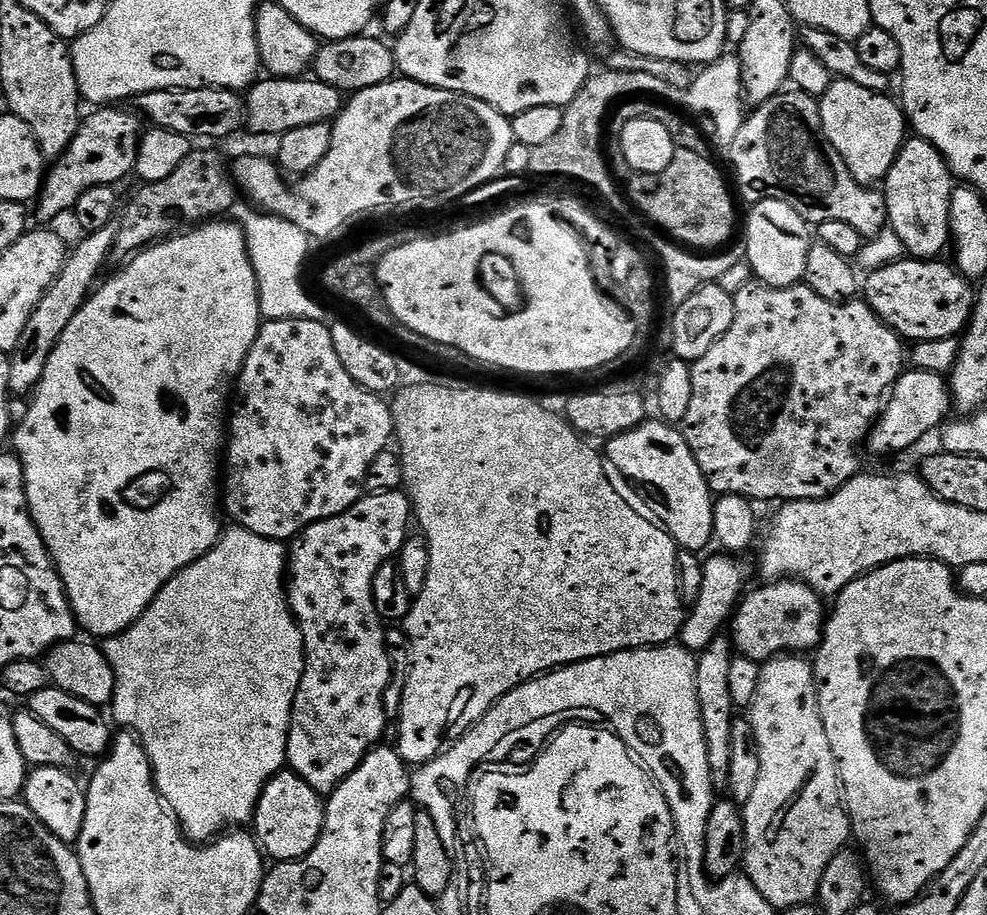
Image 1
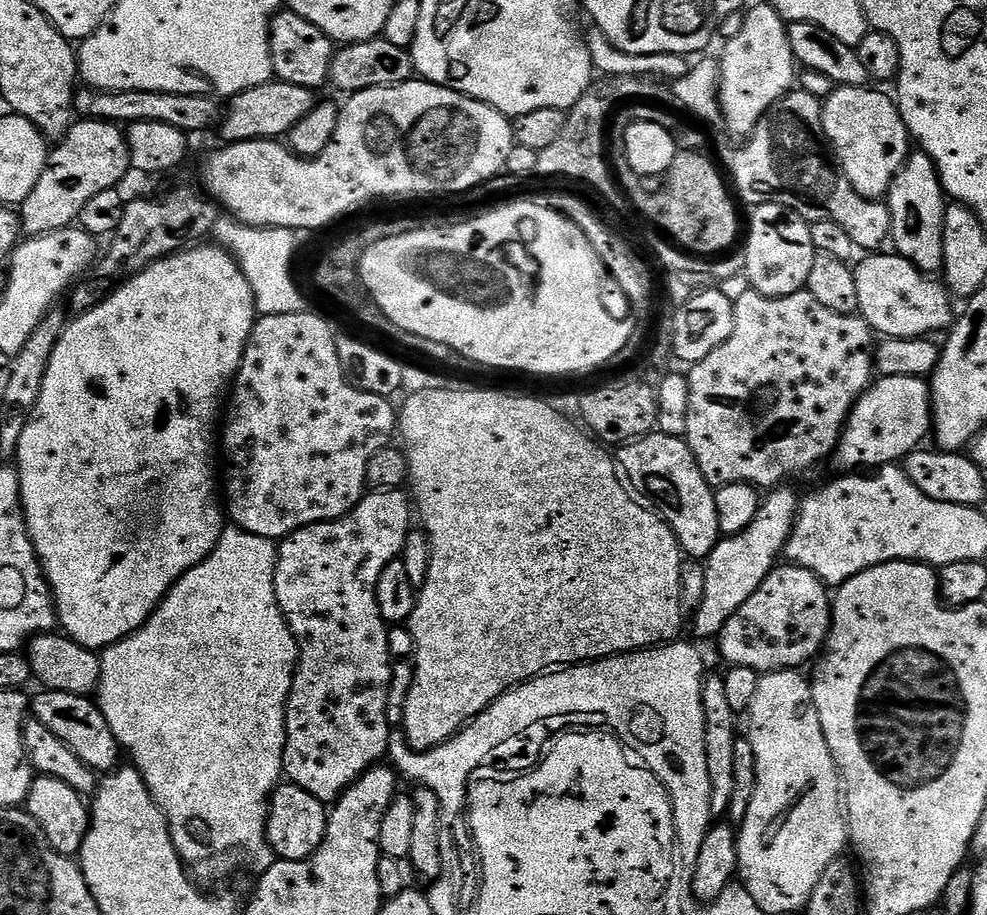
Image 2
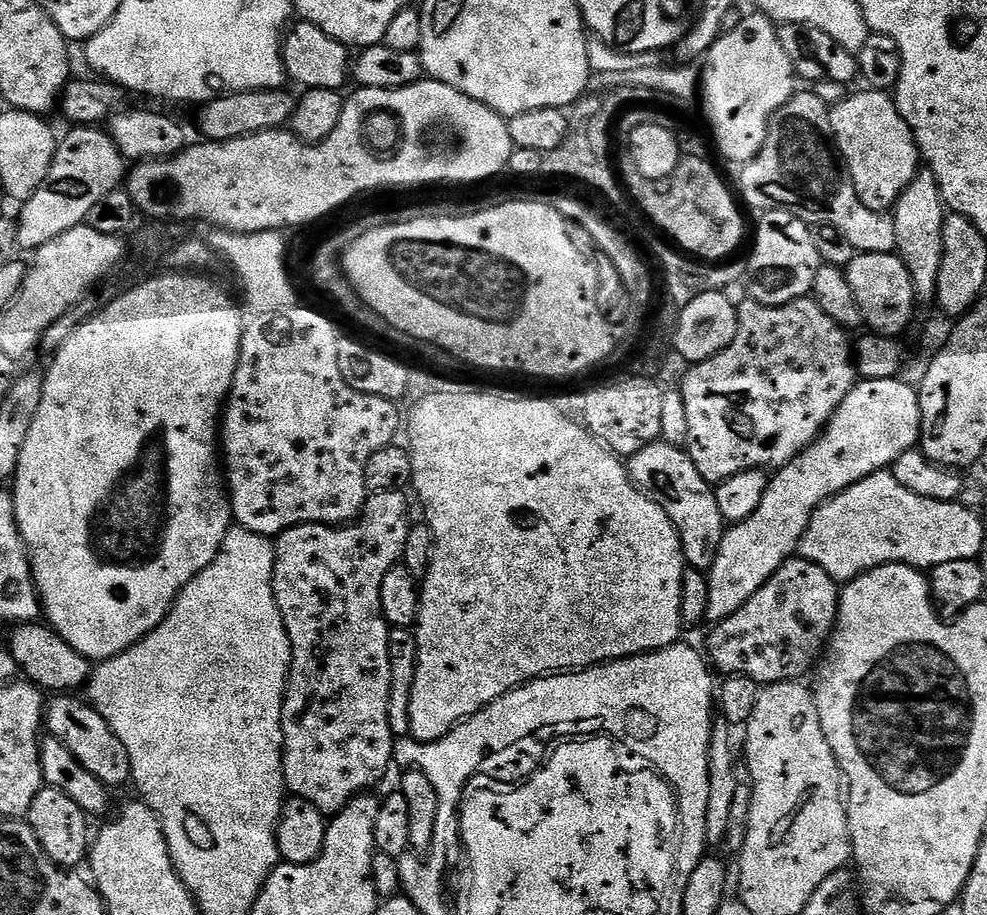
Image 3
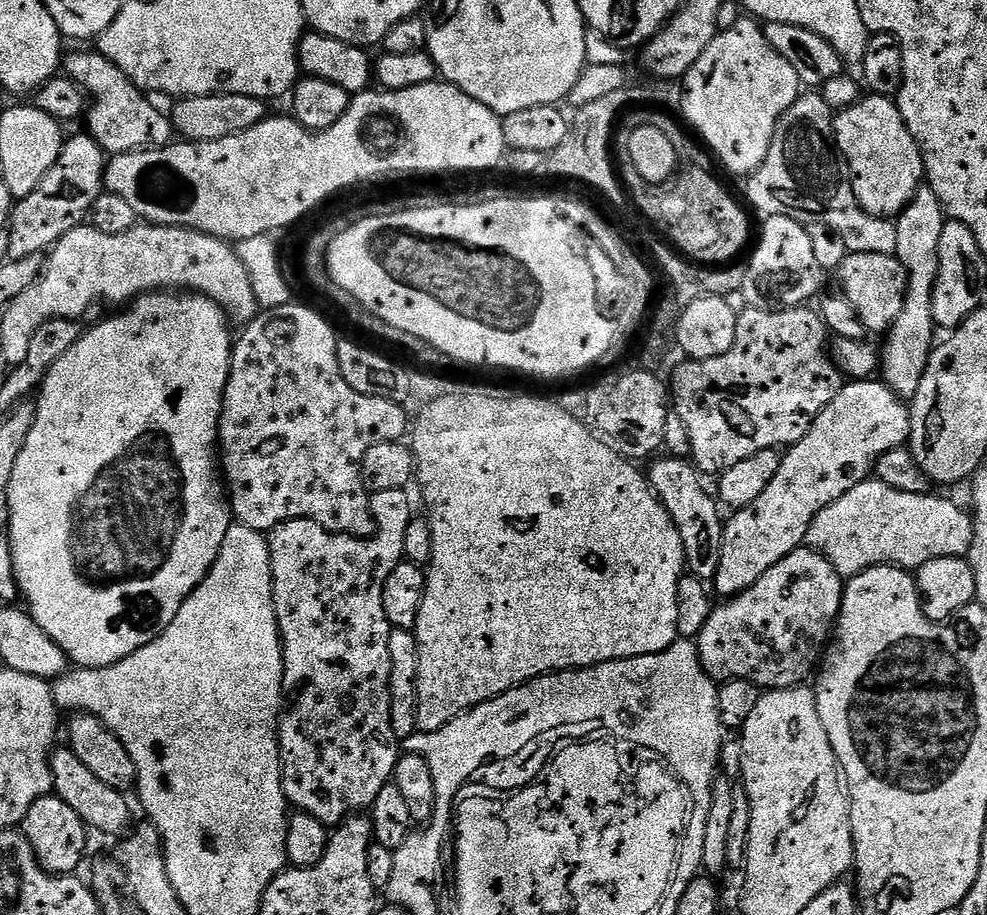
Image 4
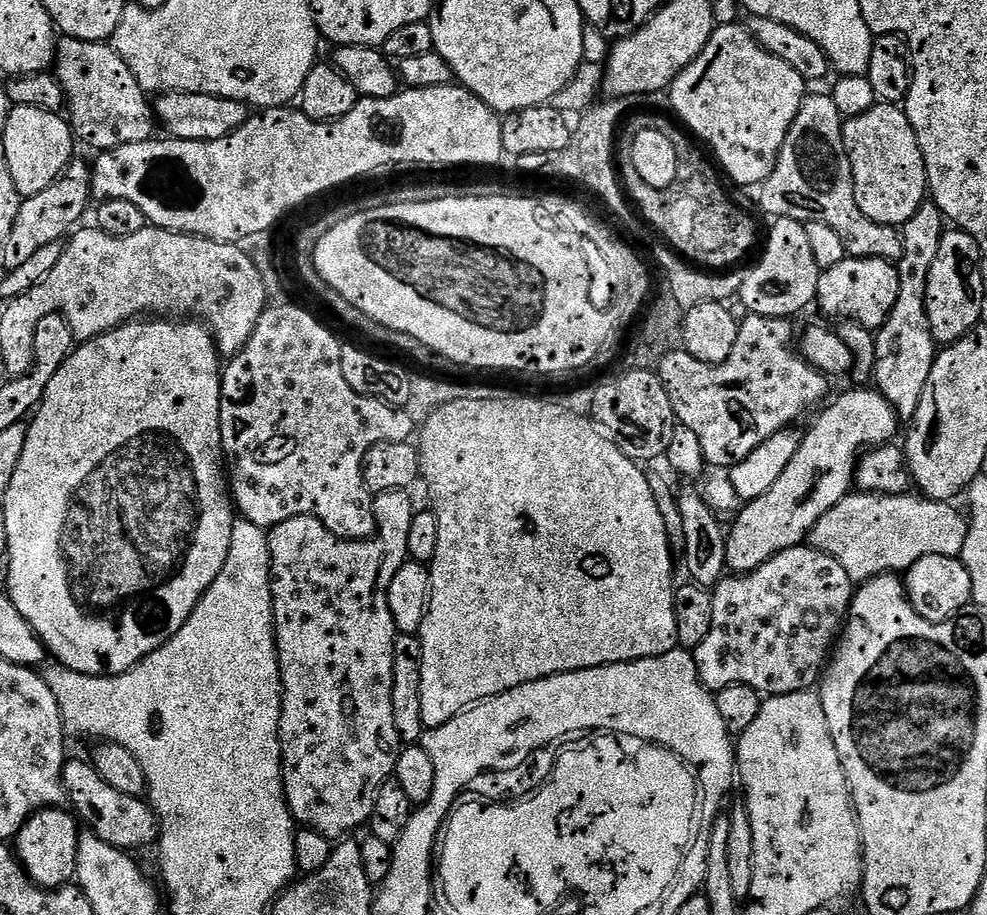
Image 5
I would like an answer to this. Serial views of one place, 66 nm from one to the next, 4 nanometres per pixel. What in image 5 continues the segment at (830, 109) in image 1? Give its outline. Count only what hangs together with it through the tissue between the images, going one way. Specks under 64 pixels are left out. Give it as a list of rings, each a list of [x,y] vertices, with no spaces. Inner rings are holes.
[[[878,102],[866,114],[845,119],[844,145],[854,174],[854,198],[858,198],[858,210],[879,224],[903,226],[907,220],[914,218],[928,196],[928,175],[914,126],[910,126],[910,118],[903,107]]]

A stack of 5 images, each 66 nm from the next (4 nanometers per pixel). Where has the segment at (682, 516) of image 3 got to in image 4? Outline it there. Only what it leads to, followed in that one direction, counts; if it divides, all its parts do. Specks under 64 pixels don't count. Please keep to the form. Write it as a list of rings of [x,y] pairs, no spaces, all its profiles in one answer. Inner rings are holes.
[[[684,458],[657,459],[652,469],[647,469],[646,475],[652,491],[662,502],[662,506],[676,523],[678,534],[684,547],[684,563],[687,571],[705,582],[715,581],[718,574],[718,562],[722,562],[722,542],[724,541],[725,521],[720,520],[721,509],[718,500],[704,489],[699,480],[697,469]]]

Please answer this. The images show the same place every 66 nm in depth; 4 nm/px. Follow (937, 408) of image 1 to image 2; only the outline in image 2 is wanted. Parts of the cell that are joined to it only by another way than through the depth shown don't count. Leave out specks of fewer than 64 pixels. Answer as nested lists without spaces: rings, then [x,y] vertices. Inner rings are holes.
[[[880,376],[852,407],[844,433],[836,444],[834,461],[840,470],[879,470],[895,465],[916,451],[932,432],[932,390],[927,379]]]

